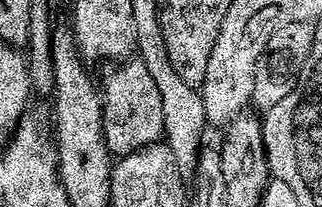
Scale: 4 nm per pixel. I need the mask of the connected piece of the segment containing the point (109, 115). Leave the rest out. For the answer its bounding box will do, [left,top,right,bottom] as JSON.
[102,58,164,158]

